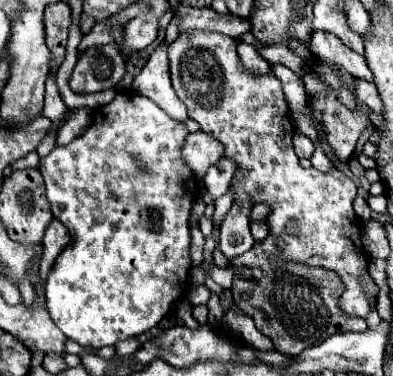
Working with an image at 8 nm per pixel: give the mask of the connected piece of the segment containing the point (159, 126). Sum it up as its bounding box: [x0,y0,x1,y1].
[40,92,196,348]

